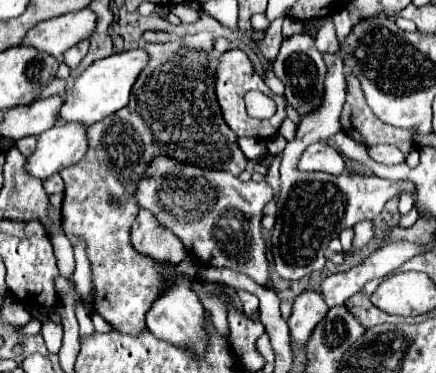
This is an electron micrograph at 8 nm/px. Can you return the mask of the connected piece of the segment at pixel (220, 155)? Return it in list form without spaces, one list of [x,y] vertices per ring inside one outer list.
[[[199,32],[195,34],[195,38],[199,40],[145,44],[143,48],[149,52],[149,62],[131,90],[131,102],[103,122],[87,128],[87,154],[77,164],[61,172],[61,178],[65,182],[65,200],[61,210],[63,230],[69,236],[81,236],[85,242],[95,286],[93,308],[111,328],[125,334],[139,334],[145,328],[145,312],[151,308],[151,302],[161,294],[165,286],[163,266],[153,258],[135,252],[129,242],[129,230],[139,210],[133,196],[135,186],[151,160],[159,154],[167,154],[193,166],[229,170],[233,176],[239,176],[247,168],[247,158],[237,146],[237,136],[225,124],[215,98],[217,58],[213,50],[213,38],[209,32]]]

